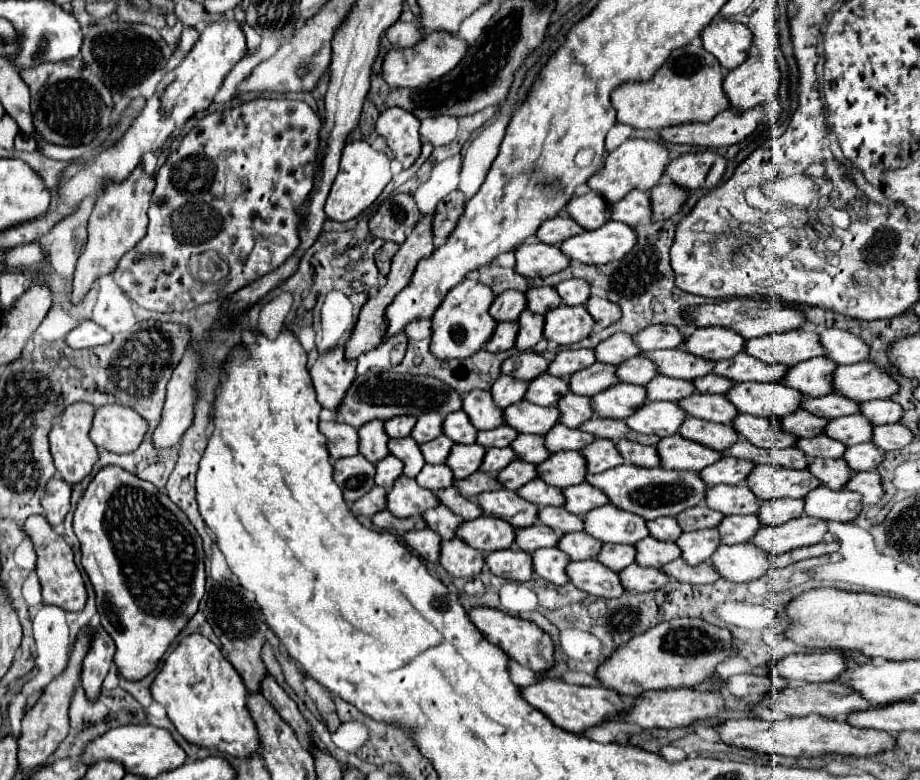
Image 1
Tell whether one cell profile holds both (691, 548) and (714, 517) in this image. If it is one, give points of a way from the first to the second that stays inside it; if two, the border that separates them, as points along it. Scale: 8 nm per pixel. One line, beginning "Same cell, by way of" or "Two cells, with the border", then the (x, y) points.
Two cells, with the border (683, 532), (717, 528)

